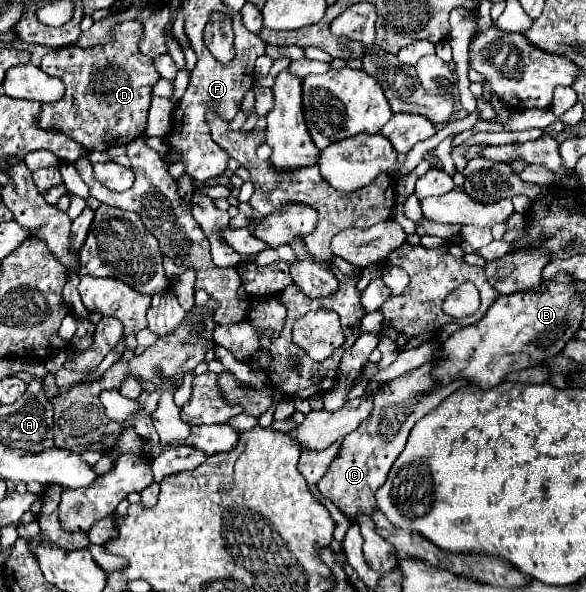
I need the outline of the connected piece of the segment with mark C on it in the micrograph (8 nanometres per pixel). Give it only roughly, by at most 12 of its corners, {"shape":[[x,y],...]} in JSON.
{"shape":[[426,363],[390,381],[344,437],[318,491],[348,519],[374,493],[414,423],[464,385]]}

